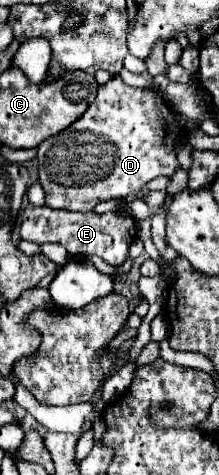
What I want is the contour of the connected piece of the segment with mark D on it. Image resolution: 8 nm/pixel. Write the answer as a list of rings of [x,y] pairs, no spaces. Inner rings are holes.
[[[118,75],[106,85],[100,85],[96,91],[94,103],[86,113],[68,125],[58,135],[48,137],[38,147],[38,173],[40,185],[46,193],[46,205],[52,209],[68,211],[92,211],[100,201],[126,199],[130,193],[136,193],[144,183],[156,177],[170,177],[180,167],[176,159],[176,143],[186,133],[178,125],[176,111],[168,107],[166,99],[156,89],[136,89],[128,87]]]

